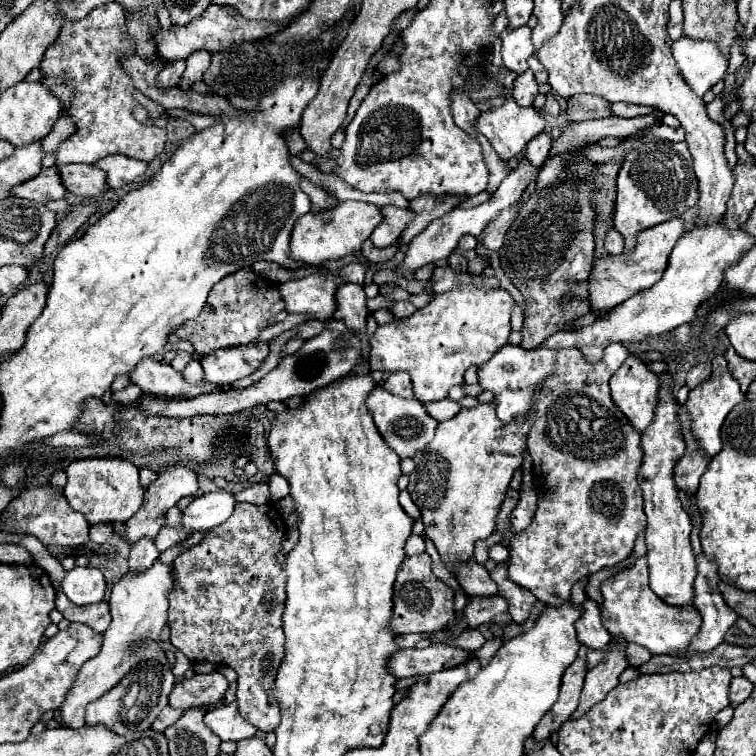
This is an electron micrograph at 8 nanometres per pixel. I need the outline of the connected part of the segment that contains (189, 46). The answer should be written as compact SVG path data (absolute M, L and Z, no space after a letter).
M211 4L203 16L199 16L197 20L189 22L185 28L177 28L171 26L171 30L159 30L153 40L157 46L157 56L161 56L163 60L185 60L191 52L195 50L209 50L209 52L219 52L225 50L233 44L239 42L249 42L249 40L263 40L265 36L275 34L277 30L281 30L283 24L271 24L271 22L255 22L255 20L245 20L241 18L233 8L225 8L225 6L217 6Z

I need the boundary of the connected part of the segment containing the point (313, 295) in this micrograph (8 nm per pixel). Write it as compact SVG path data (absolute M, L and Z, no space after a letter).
M309 274L279 286L287 312L311 312L321 320L335 312L337 290L347 280L337 274Z

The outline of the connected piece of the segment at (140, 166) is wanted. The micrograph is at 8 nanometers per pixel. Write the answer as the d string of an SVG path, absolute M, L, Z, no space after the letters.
M113 154L113 156L107 156L103 160L99 160L95 164L97 168L105 170L107 174L107 184L117 190L117 188L123 188L131 182L135 182L137 178L141 178L147 170L147 164L141 162L141 160L135 160L135 158L129 158L129 156L123 156L123 154Z

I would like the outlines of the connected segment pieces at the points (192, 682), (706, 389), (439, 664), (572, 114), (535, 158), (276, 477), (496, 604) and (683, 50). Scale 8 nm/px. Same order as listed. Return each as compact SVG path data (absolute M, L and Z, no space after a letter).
M221 672L211 674L195 674L189 680L177 684L169 694L171 708L193 708L193 706L211 706L223 700L229 682Z
M717 356L713 360L713 372L709 376L709 380L701 382L697 388L693 388L689 392L689 400L687 400L687 410L693 418L691 422L691 430L693 434L697 436L699 440L699 446L709 454L709 456L715 456L719 450L721 450L721 438L719 438L719 430L721 430L721 424L725 420L725 416L731 412L731 408L739 402L743 402L745 396L741 394L739 390L739 384L737 380L731 376L731 372L727 370L727 362L723 356Z
M431 644L429 648L405 648L399 650L391 660L389 660L389 672L395 678L411 678L411 676L421 676L421 674L431 674L431 672L439 672L445 668L455 668L459 664L465 664L467 660L473 658L473 652L465 652L463 648L451 648L449 644Z
M579 94L567 100L569 118L607 118L611 116L609 102L591 94Z
M539 134L537 138L533 138L533 140L527 144L523 156L525 156L531 164L543 164L545 158L547 158L547 154L549 154L549 148L551 148L549 136L547 136L547 134Z
M273 474L267 484L271 488L271 500L281 500L289 496L289 482L281 474Z
M469 596L465 606L465 618L469 622L469 628L477 628L483 622L491 622L495 614L507 612L507 608L509 608L509 602L501 596L491 596L491 598Z
M683 36L681 40L673 42L671 50L681 76L697 96L703 96L719 80L723 80L729 66L729 58L711 40L701 42Z

